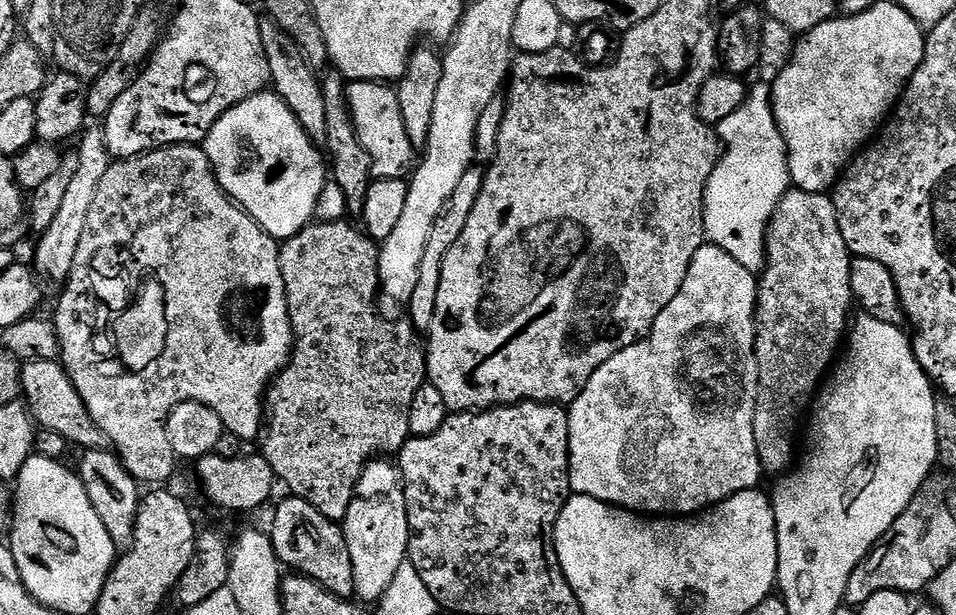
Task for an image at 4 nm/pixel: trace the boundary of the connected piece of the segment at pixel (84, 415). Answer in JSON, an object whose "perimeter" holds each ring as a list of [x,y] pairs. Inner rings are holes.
{"perimeter":[[[59,360],[50,362],[30,362],[20,369],[20,390],[23,403],[28,405],[28,414],[40,428],[58,430],[69,445],[89,448],[104,448],[106,441],[102,430],[90,418],[90,410],[86,410],[86,402],[82,402],[82,394],[74,390],[74,382],[68,377],[68,372]]]}

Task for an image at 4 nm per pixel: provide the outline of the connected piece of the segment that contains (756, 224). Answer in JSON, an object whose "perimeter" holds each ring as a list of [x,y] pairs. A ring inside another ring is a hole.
{"perimeter":[[[757,82],[756,85],[753,83],[746,102],[742,102],[742,106],[738,106],[738,110],[734,110],[734,114],[730,114],[730,118],[726,118],[726,122],[722,122],[718,126],[718,135],[723,152],[720,161],[716,164],[714,174],[710,174],[710,182],[704,191],[704,235],[714,246],[726,250],[726,254],[730,254],[730,258],[734,258],[734,262],[740,263],[741,266],[746,266],[746,270],[750,270],[754,274],[759,274],[764,270],[764,262],[766,259],[764,255],[764,239],[768,236],[768,224],[772,220],[772,215],[778,206],[778,202],[787,194],[792,184],[792,176],[788,172],[788,151],[786,150],[784,139],[778,130],[776,119],[772,113],[772,93],[769,85],[763,82]]]}

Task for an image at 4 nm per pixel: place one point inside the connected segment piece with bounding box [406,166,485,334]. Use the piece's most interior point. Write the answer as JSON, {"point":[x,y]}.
{"point":[448,226]}

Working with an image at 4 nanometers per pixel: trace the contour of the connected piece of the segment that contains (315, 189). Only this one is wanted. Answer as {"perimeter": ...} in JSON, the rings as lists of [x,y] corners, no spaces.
{"perimeter":[[[265,90],[235,104],[229,112],[222,114],[222,118],[218,118],[218,122],[214,122],[208,136],[202,141],[202,147],[210,158],[224,193],[253,220],[257,220],[277,242],[296,236],[306,225],[313,223],[318,194],[322,194],[322,186],[326,182],[326,160],[318,145],[308,137],[306,130],[302,130],[290,106],[286,106],[275,91]]]}

